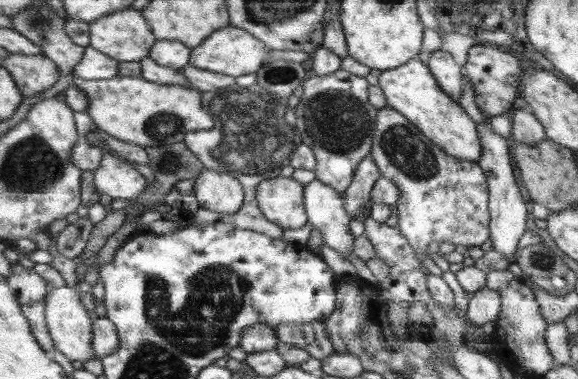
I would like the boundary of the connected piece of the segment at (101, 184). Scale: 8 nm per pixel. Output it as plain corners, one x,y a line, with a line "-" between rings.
110,153
103,154
100,166
94,170
94,184
100,194
113,199
136,199
148,188
145,176

